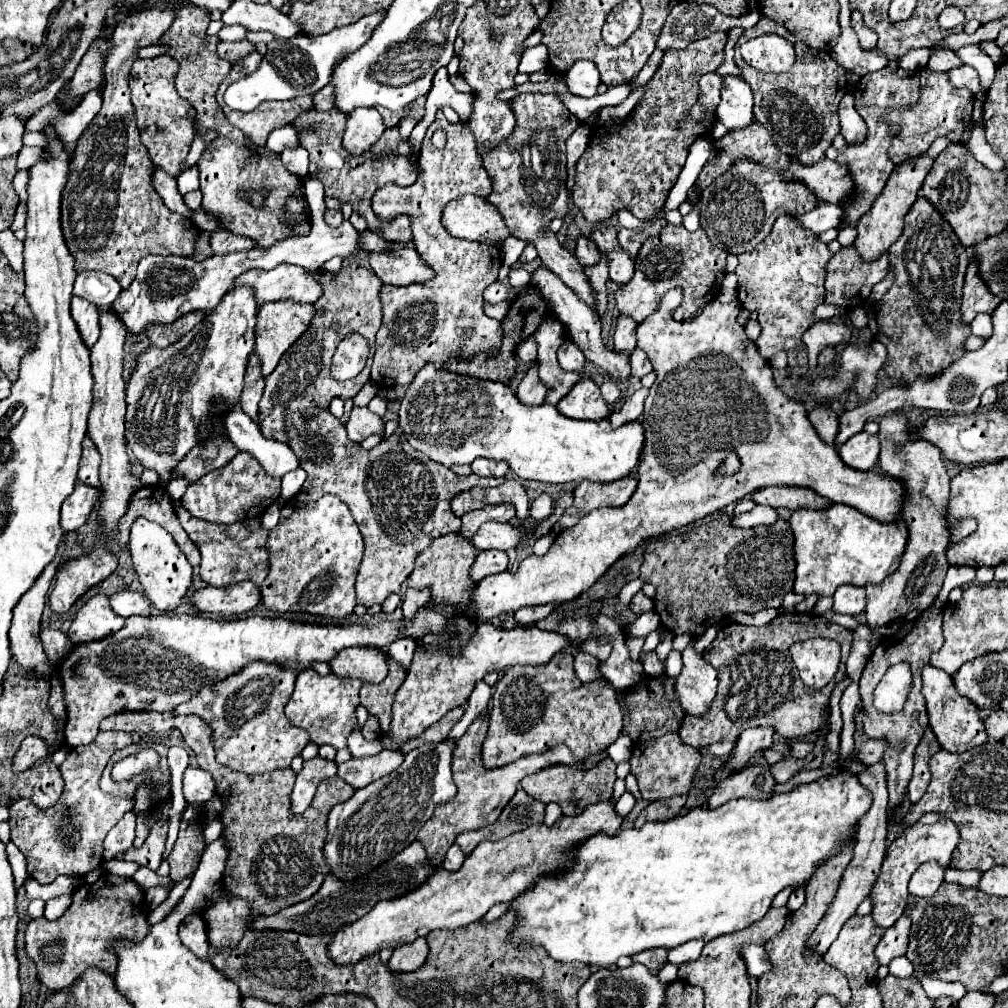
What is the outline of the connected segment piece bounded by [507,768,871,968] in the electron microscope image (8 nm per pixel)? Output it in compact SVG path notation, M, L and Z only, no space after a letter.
M839 768L839 770L833 770L831 776L821 776L809 784L801 784L795 790L791 790L789 794L773 794L773 798L763 800L763 802L749 800L749 798L729 800L727 804L723 804L715 810L693 808L689 814L677 816L667 822L649 822L649 824L643 824L643 828L621 828L615 836L605 836L603 832L599 832L599 834L579 842L579 846L573 846L565 854L565 858L567 858L565 868L557 868L549 874L539 874L527 890L523 890L517 898L511 900L507 912L513 912L517 916L517 922L515 922L515 928L509 932L509 942L517 950L521 950L525 946L543 948L553 960L563 962L563 964L583 962L589 966L607 968L609 964L615 964L621 956L635 956L635 954L639 954L643 950L651 950L651 948L671 950L671 948L681 946L681 944L695 940L695 938L709 942L709 940L719 938L723 934L743 930L767 914L767 910L779 890L783 890L785 886L797 888L805 880L809 880L811 874L815 872L817 864L821 864L829 854L835 854L839 850L839 846L849 838L849 834L857 826L861 814L865 814L869 810L869 806L871 806L871 794L859 784L857 776L845 768Z

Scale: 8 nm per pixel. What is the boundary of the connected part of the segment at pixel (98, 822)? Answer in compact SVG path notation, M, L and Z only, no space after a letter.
M101 732L97 736L97 740L91 746L77 746L73 748L65 762L59 766L61 776L65 780L63 792L59 798L59 802L47 810L37 808L33 802L21 798L17 802L13 802L9 806L11 818L9 818L9 826L11 826L11 842L17 844L17 848L25 854L27 860L27 874L31 878L35 878L41 884L49 884L53 882L59 874L71 876L71 878L83 878L85 874L89 874L97 864L103 862L103 840L107 836L107 832L125 816L125 812L133 810L135 802L127 800L127 798L117 798L117 796L107 796L99 790L99 776L103 772L103 768L107 766L109 758L119 750L131 744L131 734L127 732Z

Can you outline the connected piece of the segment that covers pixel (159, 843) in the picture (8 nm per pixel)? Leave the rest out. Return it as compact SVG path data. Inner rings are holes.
M159 820L153 824L145 844L139 850L127 850L127 852L119 852L115 858L117 860L133 860L135 862L143 862L145 866L149 866L151 870L157 870L157 866L163 860L163 852L165 852L165 840L167 840L167 822Z

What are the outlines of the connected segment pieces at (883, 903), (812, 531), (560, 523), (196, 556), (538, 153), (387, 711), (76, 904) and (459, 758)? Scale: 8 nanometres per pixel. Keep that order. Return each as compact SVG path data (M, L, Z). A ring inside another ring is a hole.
M935 812L923 814L915 826L907 828L897 840L893 840L891 846L887 848L885 858L883 858L881 872L869 892L869 900L873 904L873 910L871 910L873 922L881 928L893 926L895 920L903 914L903 908L907 904L907 896L909 896L907 882L909 882L911 874L917 870L917 866L927 860L937 860L943 868L949 868L959 840L961 840L961 834L959 834L955 822L951 822L945 816L935 814Z
M835 504L829 510L795 510L789 518L793 532L793 554L797 562L793 592L803 596L833 596L843 584L877 584L897 570L907 544L907 526L881 524L855 508Z
M633 476L615 480L615 482L607 482L607 484L583 480L575 488L573 506L569 506L569 510L565 510L565 514L557 520L557 528L565 530L565 528L575 526L585 514L589 514L595 508L623 506L631 498L635 488L637 488L637 480Z
M143 486L139 492L135 492L129 500L129 508L125 512L125 516L119 520L119 544L121 547L127 545L129 540L131 524L135 518L145 516L147 520L153 520L157 524L161 524L177 542L177 546L185 552L187 560L191 566L199 566L201 554L199 550L193 546L193 542L189 540L189 536L185 534L185 530L181 528L173 504L171 504L171 496L167 494L165 488L157 488L157 486Z
M519 94L517 98L513 98L511 108L517 118L513 134L501 146L483 156L483 166L493 182L493 192L487 200L503 214L511 234L531 242L537 248L541 262L549 266L549 270L559 274L559 278L591 310L597 312L597 298L583 272L583 266L569 250L565 250L557 242L553 232L541 234L545 224L567 214L569 192L565 188L565 140L579 126L579 118L575 118L565 108L563 100L557 94Z
M389 660L389 674L383 682L379 684L369 684L365 682L359 698L361 704L369 710L369 714L375 714L381 722L381 730L389 730L389 722L391 722L391 704L393 704L393 696L399 690L399 686L405 680L405 670L395 662Z
M103 874L95 884L79 886L73 892L71 906L57 920L31 920L25 930L25 952L37 966L39 982L49 992L57 992L69 988L89 966L113 974L117 958L109 954L109 942L115 938L141 940L147 930L147 904L137 882Z
M475 720L469 730L457 740L455 752L453 752L453 780L457 784L457 796L455 800L437 806L433 818L429 822L425 822L425 826L421 828L421 834L417 836L417 840L425 846L429 864L433 866L441 866L445 852L449 850L449 846L455 842L457 834L467 832L467 830L477 830L477 828L485 828L487 824L493 824L501 810L507 806L507 802L513 798L513 794L517 792L519 782L527 776L527 774L535 774L547 766L553 764L567 764L567 766L575 766L575 768L591 768L595 766L599 760L607 758L607 752L599 752L595 758L589 758L585 762L577 762L567 746L555 746L553 750L545 752L545 754L533 754L533 756L525 756L519 758L513 764L507 764L503 768L493 768L493 770L485 770L481 766L481 744L485 740L487 734L487 726L489 720Z

